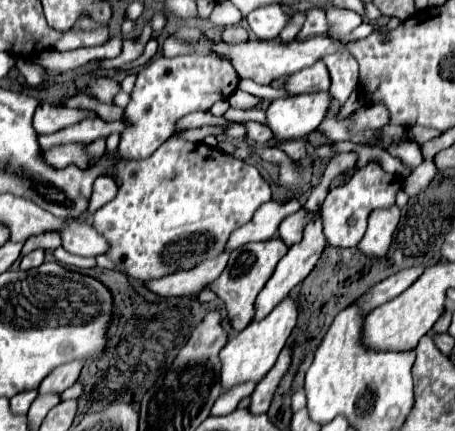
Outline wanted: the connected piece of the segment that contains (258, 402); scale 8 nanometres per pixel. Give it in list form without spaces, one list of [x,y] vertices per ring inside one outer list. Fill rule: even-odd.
[[[285,347],[281,351],[281,355],[277,357],[277,363],[273,365],[273,369],[263,377],[263,381],[257,383],[255,391],[251,393],[251,405],[249,405],[249,413],[253,415],[261,415],[261,413],[267,413],[269,409],[269,403],[271,403],[271,397],[283,377],[283,373],[287,371],[289,367],[289,361],[291,361],[291,347]]]

